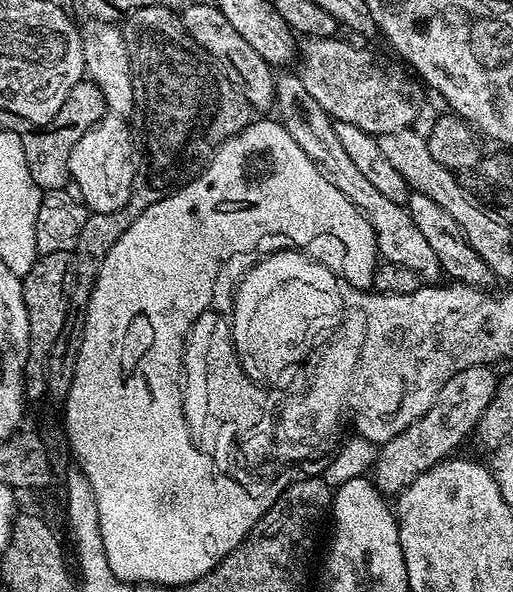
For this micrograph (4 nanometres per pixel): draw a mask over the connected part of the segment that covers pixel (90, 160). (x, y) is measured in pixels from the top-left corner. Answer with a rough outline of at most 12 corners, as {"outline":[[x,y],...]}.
{"outline":[[107,114],[79,142],[69,174],[90,213],[129,200],[130,121]]}

